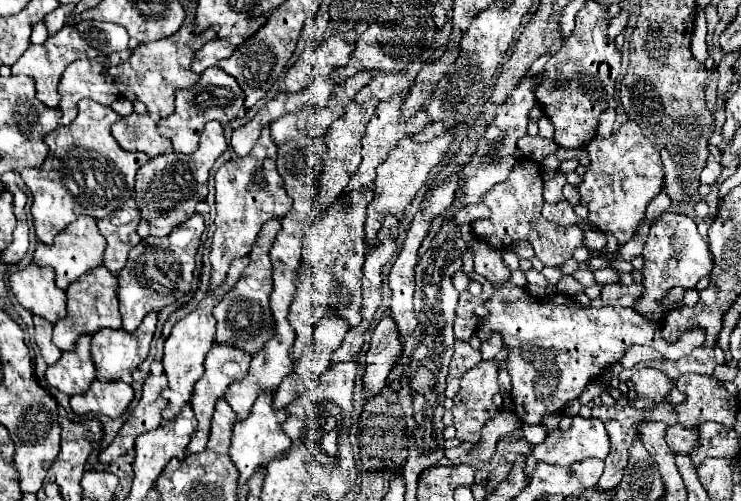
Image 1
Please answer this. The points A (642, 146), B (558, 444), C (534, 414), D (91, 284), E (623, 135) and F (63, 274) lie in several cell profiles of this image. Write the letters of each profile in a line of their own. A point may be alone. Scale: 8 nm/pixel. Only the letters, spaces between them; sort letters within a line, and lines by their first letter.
A E
B
C
D
F

